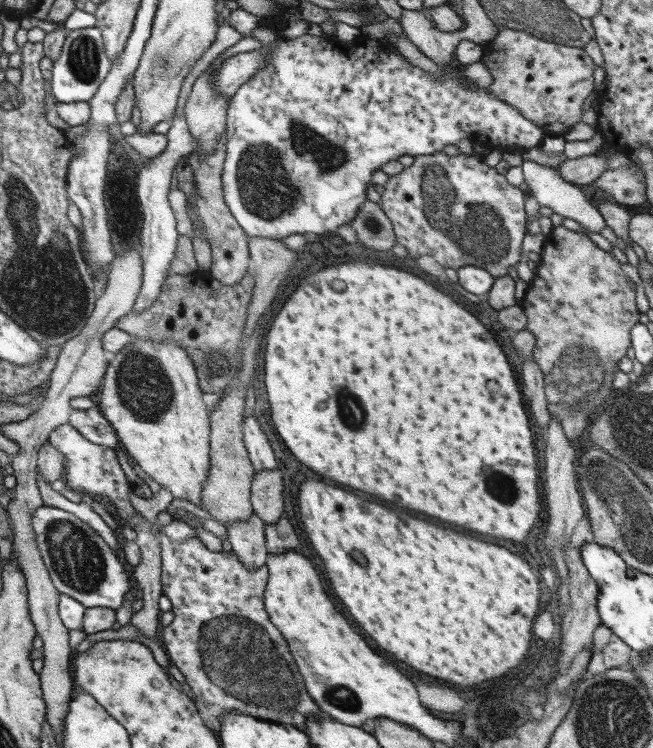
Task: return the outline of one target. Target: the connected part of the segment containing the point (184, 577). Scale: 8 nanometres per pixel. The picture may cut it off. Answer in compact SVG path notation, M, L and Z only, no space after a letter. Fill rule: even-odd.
M159 532L157 534L160 543L160 554L162 554L162 572L161 583L163 586L163 595L167 596L172 603L171 611L174 612L173 621L165 628L160 629L160 642L164 643L165 652L169 658L184 675L186 684L190 686L191 691L196 699L195 706L199 710L200 716L205 722L213 722L215 731L221 727L221 720L229 712L240 712L246 716L253 716L260 720L273 721L278 724L288 724L297 727L298 730L304 731L307 727L306 721L312 720L315 716L324 715L323 710L316 706L314 700L310 698L309 692L306 690L303 676L300 674L299 668L289 651L288 643L283 634L272 624L268 613L266 612L263 600L266 583L268 580L268 567L265 565L248 570L242 566L242 562L238 560L234 552L211 552L197 537L182 541L172 541L166 534Z

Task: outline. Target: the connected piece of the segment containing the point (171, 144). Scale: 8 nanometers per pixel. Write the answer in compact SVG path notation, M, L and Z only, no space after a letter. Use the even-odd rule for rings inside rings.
M177 112L169 121L171 127L165 134L167 147L162 154L152 157L149 163L139 171L136 180L136 192L141 206L143 225L141 232L140 256L143 264L143 277L138 298L134 303L133 310L142 312L151 307L159 294L161 294L164 281L169 277L172 259L177 249L179 232L177 231L178 218L175 217L169 201L170 184L172 174L176 170L176 164L180 158L186 157L199 146L198 141L191 135L185 118L177 116Z

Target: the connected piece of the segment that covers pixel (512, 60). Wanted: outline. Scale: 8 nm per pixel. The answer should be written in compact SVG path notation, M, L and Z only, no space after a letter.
M501 27L491 44L482 46L479 60L490 71L493 81L487 87L498 100L518 109L528 120L538 125L545 134L559 136L581 121L582 115L594 91L594 71L597 66L583 49L559 45L554 41L544 41L531 33L518 29Z

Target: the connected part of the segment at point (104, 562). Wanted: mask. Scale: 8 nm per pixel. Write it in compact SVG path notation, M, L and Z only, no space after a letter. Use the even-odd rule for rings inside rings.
M48 505L34 511L32 522L42 560L59 593L70 596L86 609L108 607L116 610L125 603L130 588L128 575L96 530L75 514Z

